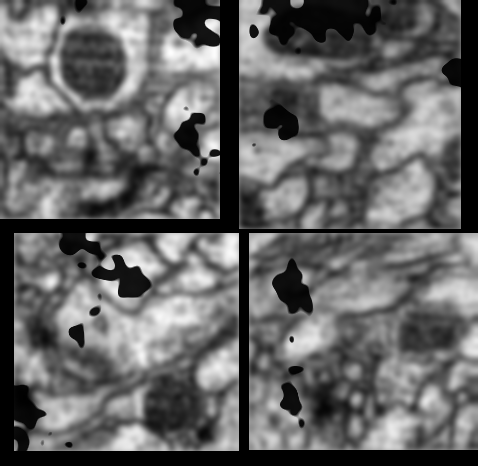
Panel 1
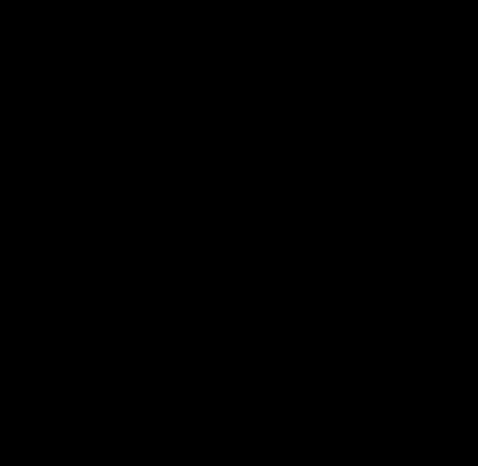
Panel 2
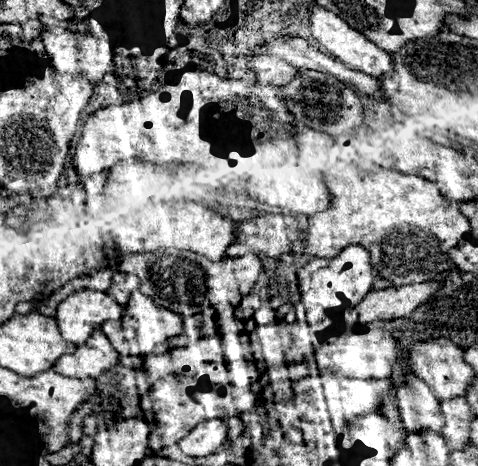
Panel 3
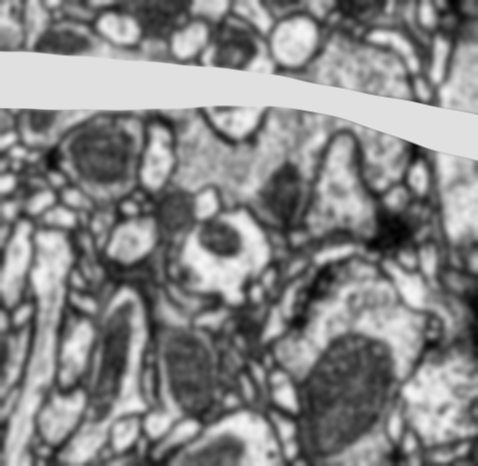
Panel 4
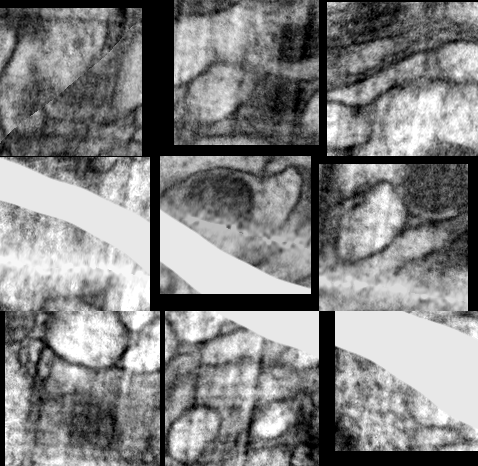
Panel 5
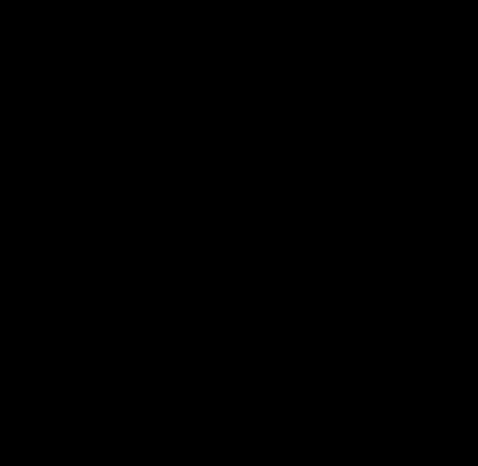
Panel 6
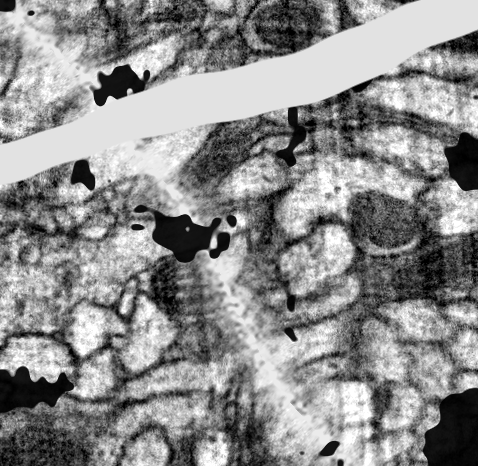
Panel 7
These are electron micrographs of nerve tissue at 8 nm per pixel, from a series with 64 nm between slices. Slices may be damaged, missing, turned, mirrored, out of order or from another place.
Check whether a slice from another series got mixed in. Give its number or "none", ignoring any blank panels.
4

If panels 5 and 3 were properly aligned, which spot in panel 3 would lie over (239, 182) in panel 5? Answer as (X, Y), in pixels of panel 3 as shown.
(196, 265)

